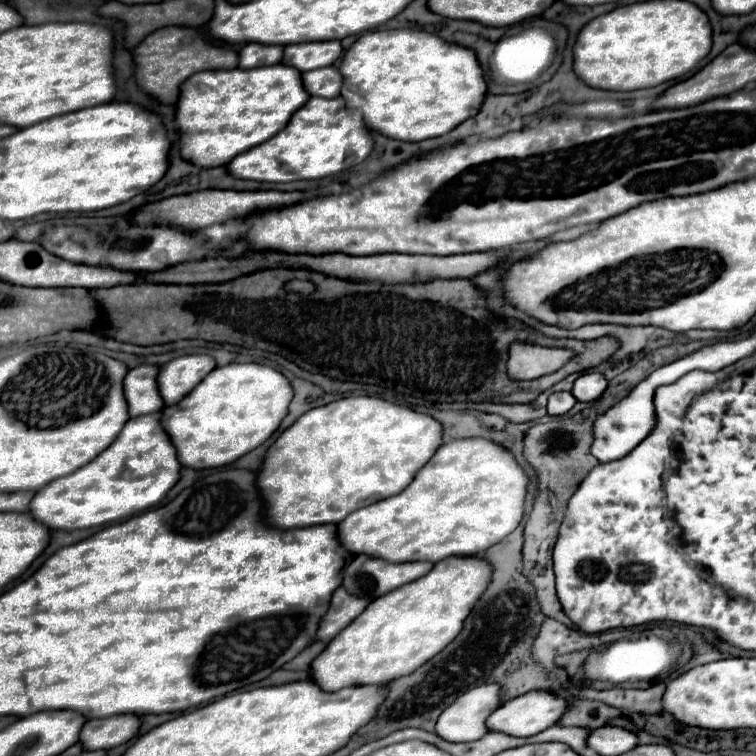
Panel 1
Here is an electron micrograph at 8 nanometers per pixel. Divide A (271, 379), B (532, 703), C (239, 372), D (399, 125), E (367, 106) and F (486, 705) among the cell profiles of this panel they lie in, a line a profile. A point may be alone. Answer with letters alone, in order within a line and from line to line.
A C
B
D E
F

